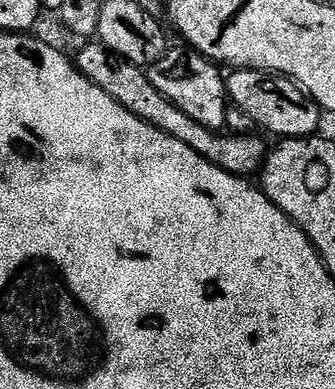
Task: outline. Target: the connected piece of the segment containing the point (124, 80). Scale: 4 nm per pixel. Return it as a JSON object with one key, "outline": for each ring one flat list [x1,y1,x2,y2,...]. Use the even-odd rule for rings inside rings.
{"outline":[[82,45,85,46,78,51,77,57,75,56,77,70,87,75,87,79,91,79,95,87,103,87,103,91,107,91,107,95,111,95,115,103,127,107,131,115,139,115,139,119,159,127,159,131,179,139,179,143,187,143,191,151,195,151,213,165,218,165,223,171,234,173,236,177,249,179,260,174,267,156,267,145,264,145,257,135,234,135,228,131,208,129,203,127,203,123,195,123,191,115,183,115,183,111,179,111,179,107,175,107,175,103,167,99,167,95,157,90,155,83,151,83,148,72,142,66,119,60,106,45]]}

